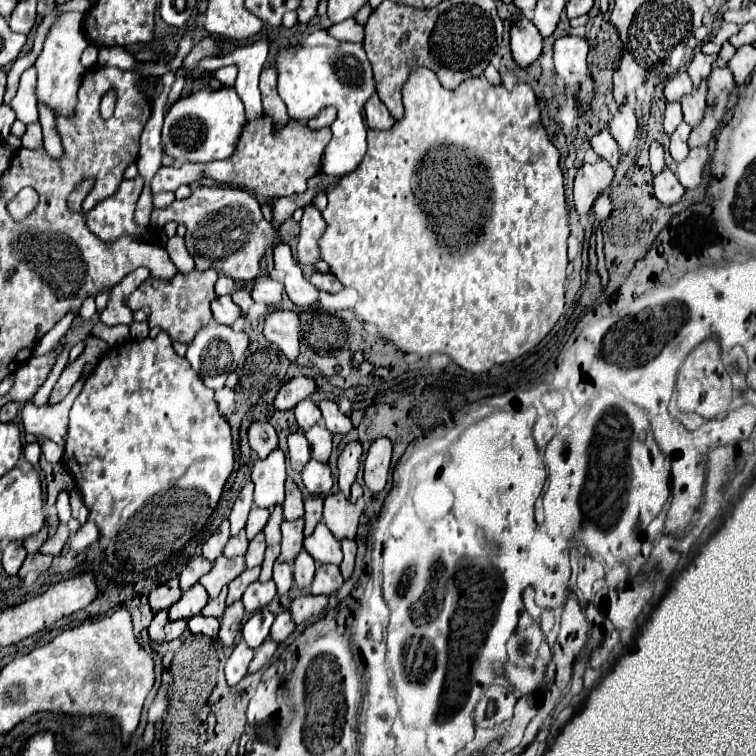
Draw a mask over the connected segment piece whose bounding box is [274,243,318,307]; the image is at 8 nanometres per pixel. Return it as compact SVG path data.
M286 243L274 245L274 269L280 273L284 283L284 293L294 305L308 307L318 301L318 291L302 275L302 269Z

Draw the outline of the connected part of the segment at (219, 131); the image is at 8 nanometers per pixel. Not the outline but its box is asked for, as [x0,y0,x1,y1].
[162,87,244,163]

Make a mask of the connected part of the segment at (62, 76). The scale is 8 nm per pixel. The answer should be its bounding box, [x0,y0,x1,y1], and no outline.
[34,13,88,117]

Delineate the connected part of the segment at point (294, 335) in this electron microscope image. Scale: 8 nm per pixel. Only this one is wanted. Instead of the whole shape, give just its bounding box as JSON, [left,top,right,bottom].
[264,309,300,361]

